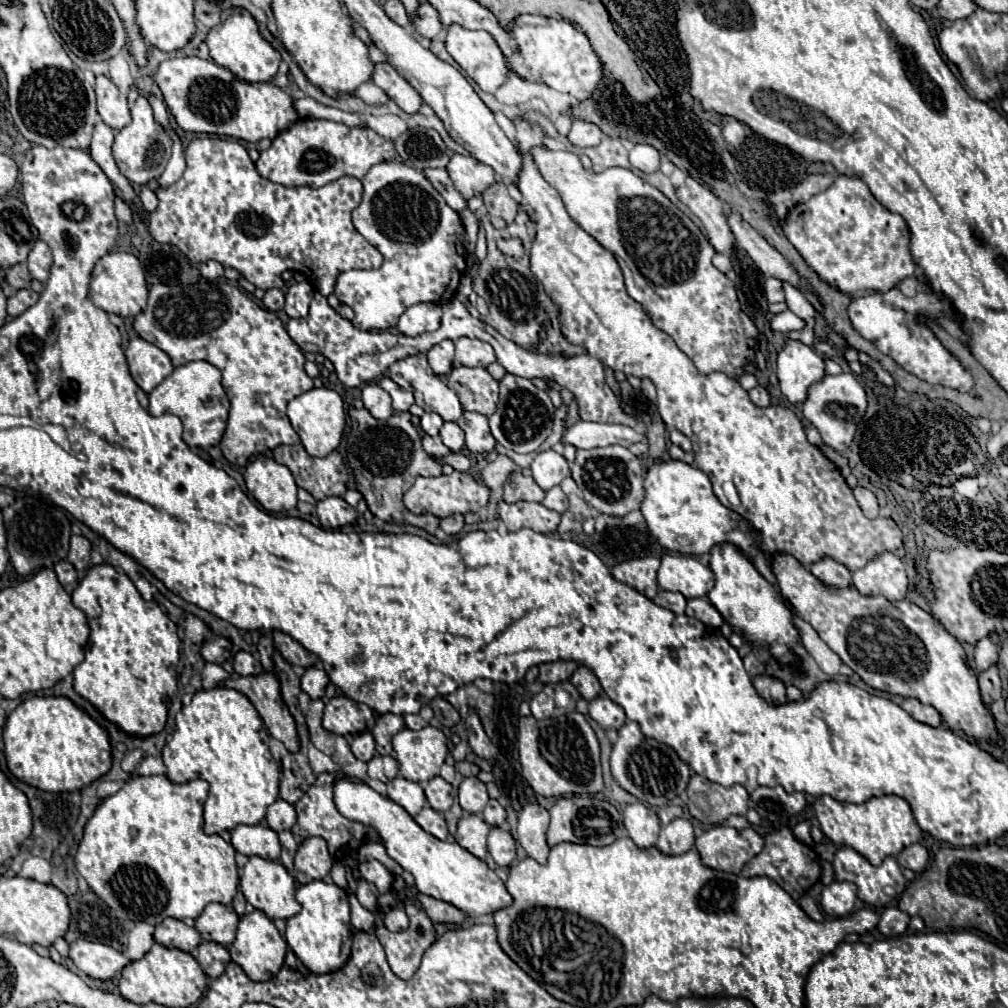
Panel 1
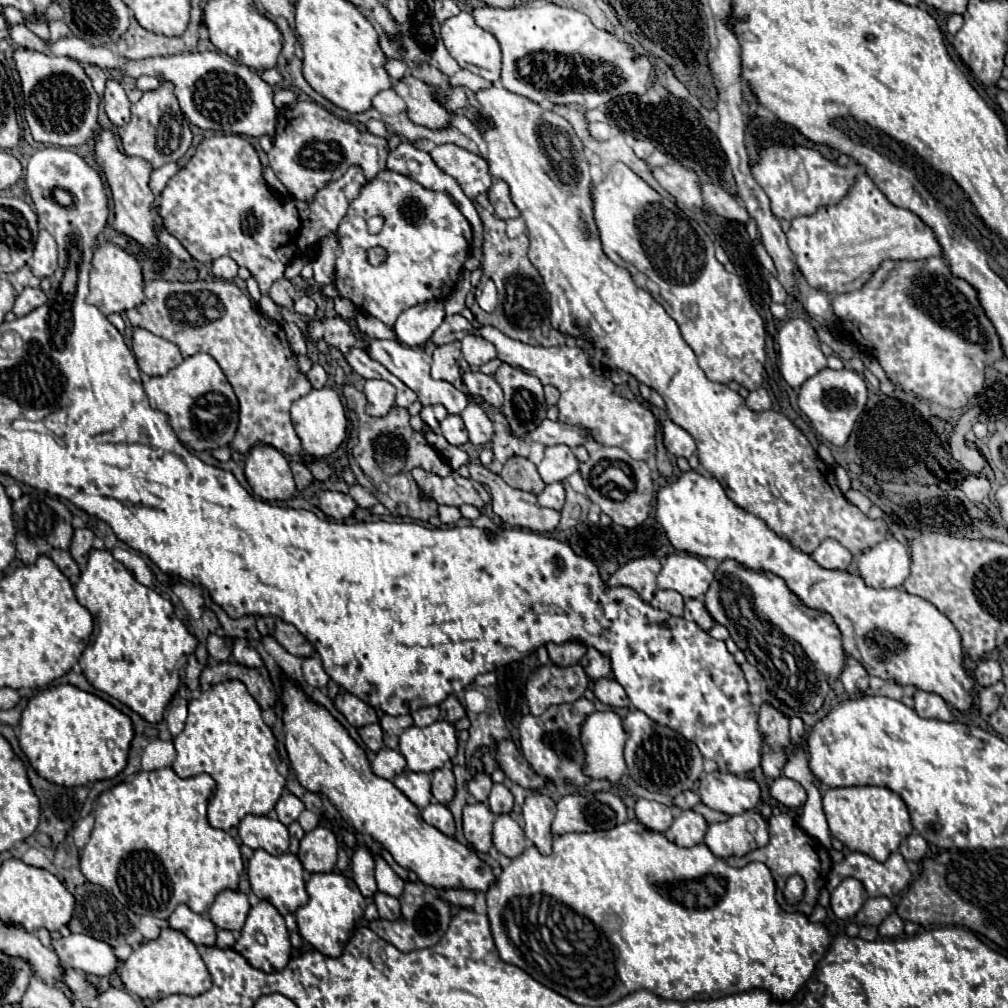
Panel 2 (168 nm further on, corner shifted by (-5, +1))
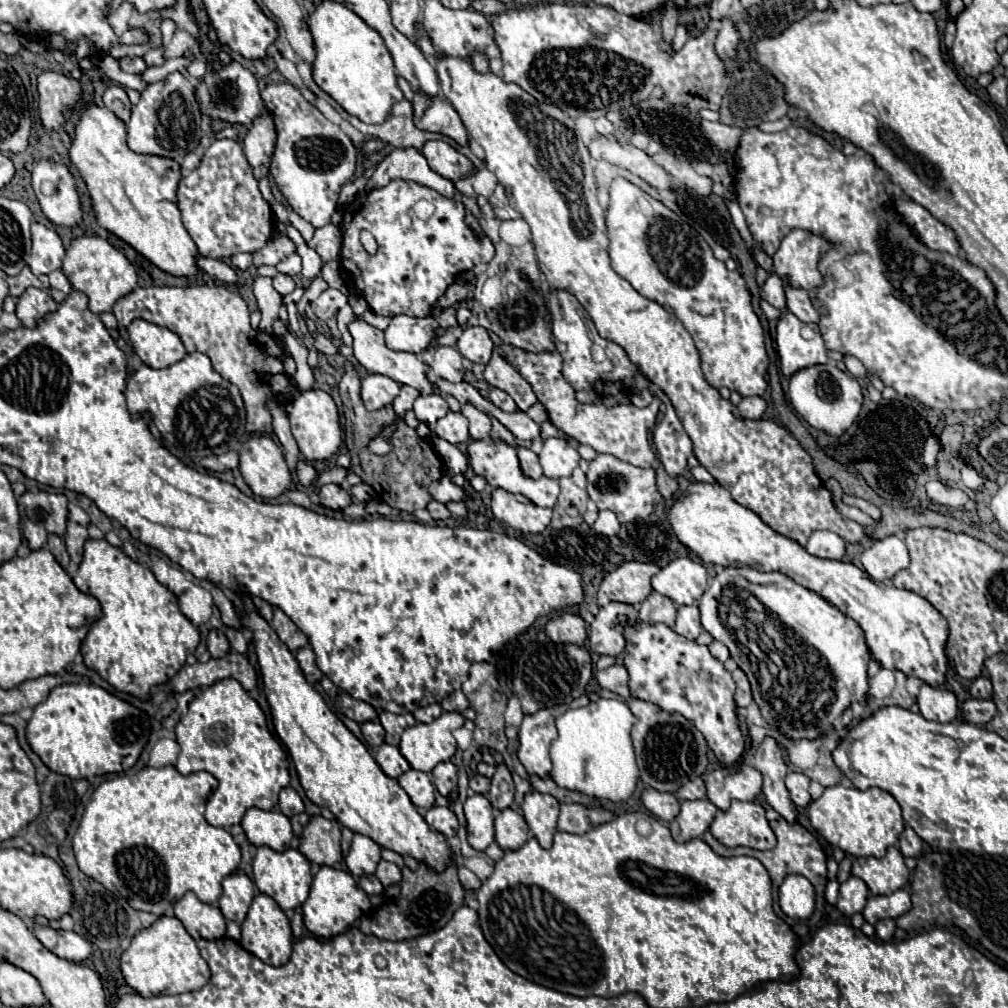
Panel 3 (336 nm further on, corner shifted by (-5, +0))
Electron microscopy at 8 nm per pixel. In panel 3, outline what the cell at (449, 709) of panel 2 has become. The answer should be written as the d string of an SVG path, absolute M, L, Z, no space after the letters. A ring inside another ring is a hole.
M456 690L456 692L450 694L448 698L444 698L444 700L440 702L440 706L442 706L444 712L458 712L458 714L462 714L462 712L468 708L468 700L466 700L466 696L462 694L462 690Z

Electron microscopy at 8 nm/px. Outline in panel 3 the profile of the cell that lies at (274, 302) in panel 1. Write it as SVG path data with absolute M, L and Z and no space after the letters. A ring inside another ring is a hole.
M278 274L278 276L274 278L274 288L276 288L276 292L278 292L278 294L288 296L288 294L292 294L292 292L294 292L296 284L294 284L294 280L292 280L290 276L286 276L286 274Z

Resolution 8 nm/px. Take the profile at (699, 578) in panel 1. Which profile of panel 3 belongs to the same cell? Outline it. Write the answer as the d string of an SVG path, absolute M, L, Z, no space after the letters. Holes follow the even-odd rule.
M690 558L672 560L652 578L652 588L660 594L666 594L676 604L694 604L694 600L706 590L706 584L706 568Z

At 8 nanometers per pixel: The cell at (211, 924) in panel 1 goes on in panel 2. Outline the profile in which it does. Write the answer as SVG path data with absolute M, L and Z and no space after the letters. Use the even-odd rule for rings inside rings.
M224 889L222 893L218 893L208 915L218 929L240 931L246 921L248 911L250 911L250 903L242 891Z

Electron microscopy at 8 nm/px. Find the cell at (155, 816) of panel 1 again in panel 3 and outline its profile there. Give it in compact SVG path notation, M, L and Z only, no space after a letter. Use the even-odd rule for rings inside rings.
M164 766L164 768L142 768L140 772L132 774L132 776L118 776L118 778L112 778L112 780L106 780L102 782L94 794L92 794L92 800L88 802L86 810L84 810L84 816L82 816L82 822L80 822L80 828L72 840L72 848L74 848L74 854L76 854L76 860L78 860L78 866L80 870L90 876L92 880L100 882L102 886L106 886L110 892L118 892L122 898L126 898L126 902L134 908L134 910L144 910L144 912L150 912L154 916L166 916L172 906L176 904L176 900L180 900L188 890L194 892L198 896L198 900L206 902L206 904L216 904L220 894L222 894L222 880L230 874L236 872L238 864L240 864L240 848L238 844L234 842L234 838L224 830L224 828L214 828L206 822L204 818L204 806L206 806L206 798L212 794L212 790L218 786L218 780L208 774L208 772L196 772L196 774L188 774L188 776L182 776L178 774L178 770L174 766Z

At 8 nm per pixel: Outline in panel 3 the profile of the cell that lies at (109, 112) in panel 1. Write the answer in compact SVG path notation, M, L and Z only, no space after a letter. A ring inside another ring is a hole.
M110 86L106 88L104 92L104 106L114 112L122 122L128 122L130 120L130 110L132 110L132 104L124 92L122 86Z

